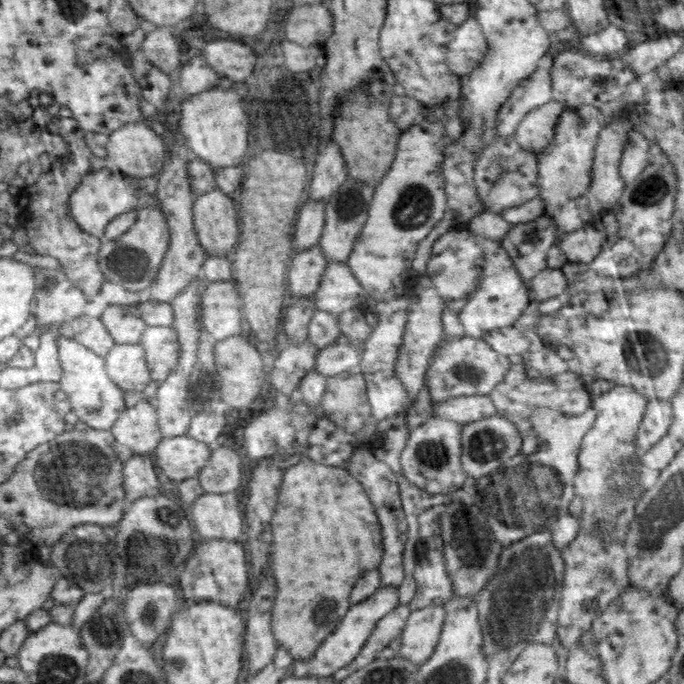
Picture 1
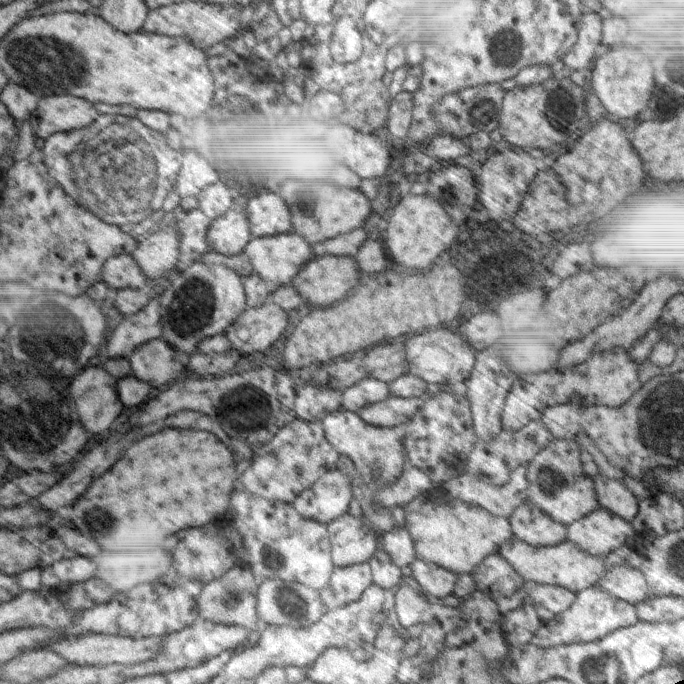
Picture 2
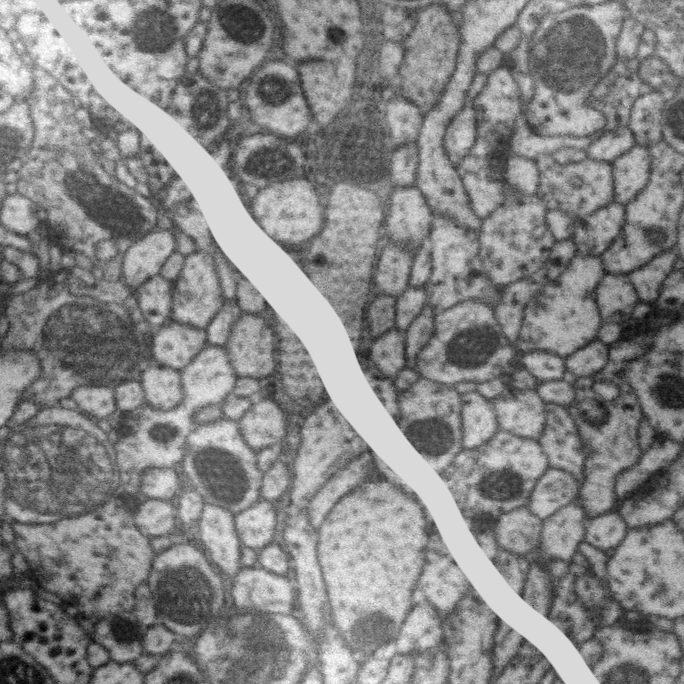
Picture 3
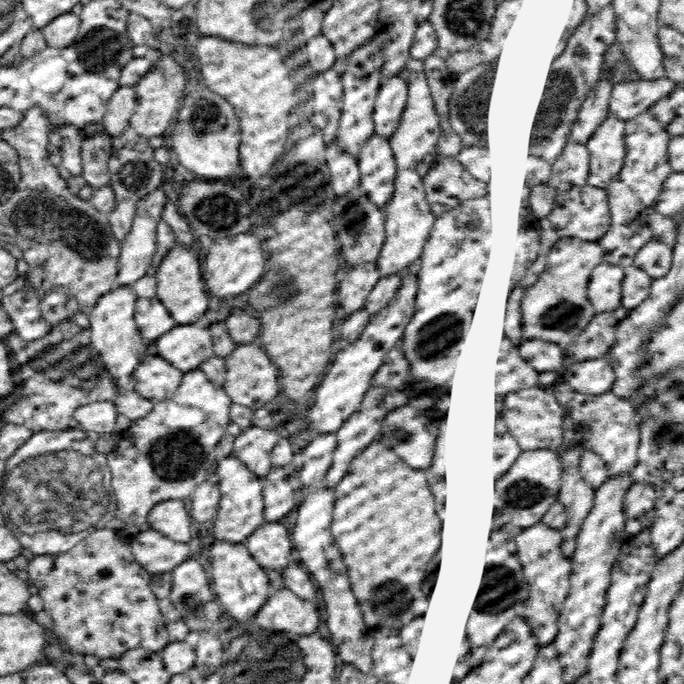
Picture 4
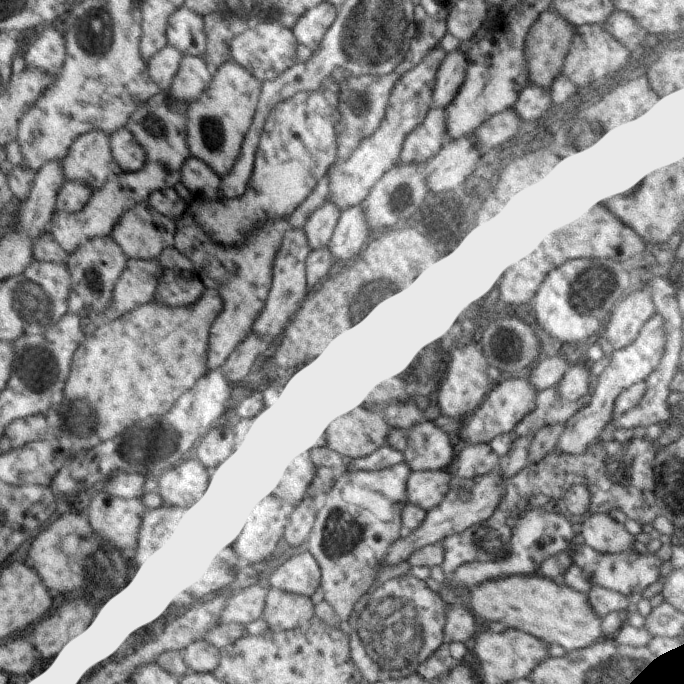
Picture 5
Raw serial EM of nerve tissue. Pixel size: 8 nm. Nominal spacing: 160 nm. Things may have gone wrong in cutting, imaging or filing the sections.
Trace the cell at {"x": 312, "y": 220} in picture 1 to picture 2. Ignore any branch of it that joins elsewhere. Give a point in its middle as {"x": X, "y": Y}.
{"x": 481, "y": 330}

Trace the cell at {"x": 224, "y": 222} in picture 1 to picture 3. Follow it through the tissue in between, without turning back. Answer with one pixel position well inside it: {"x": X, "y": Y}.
{"x": 249, "y": 348}

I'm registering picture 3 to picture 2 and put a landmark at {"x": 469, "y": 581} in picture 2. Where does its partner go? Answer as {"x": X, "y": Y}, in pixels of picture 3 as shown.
{"x": 609, "y": 324}

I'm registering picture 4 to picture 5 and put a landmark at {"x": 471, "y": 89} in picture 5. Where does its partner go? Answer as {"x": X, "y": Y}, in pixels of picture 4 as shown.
{"x": 371, "y": 77}

